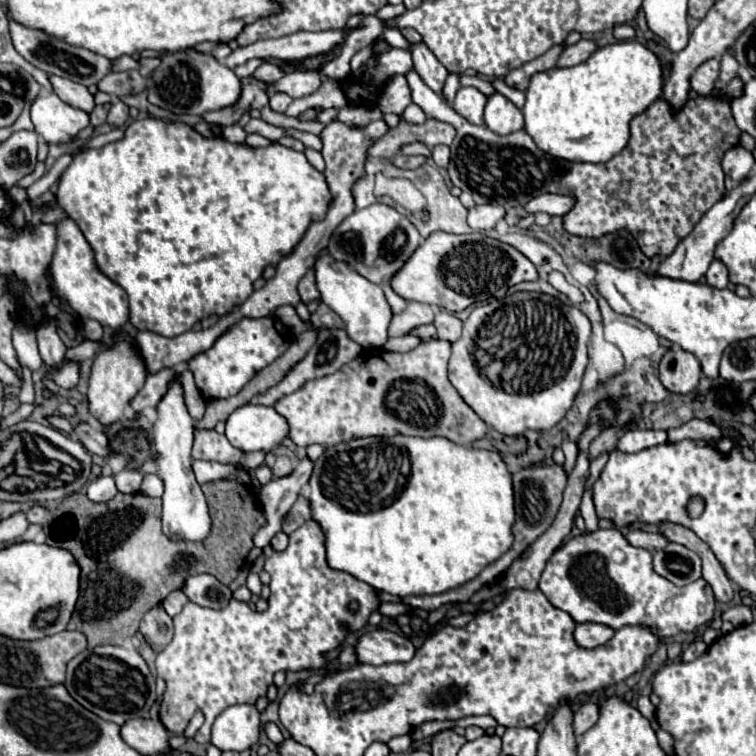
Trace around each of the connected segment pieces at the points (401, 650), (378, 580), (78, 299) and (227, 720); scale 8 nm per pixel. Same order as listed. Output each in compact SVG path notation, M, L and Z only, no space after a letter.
M373 630L359 638L357 658L359 664L391 664L409 662L415 656L415 646L405 638L389 630Z
M391 436L391 438L357 438L351 442L343 442L325 450L321 458L315 460L315 470L309 480L311 494L311 512L313 518L321 524L325 534L327 546L327 562L335 570L343 570L355 576L361 582L371 584L373 588L389 594L405 596L419 596L419 594L443 594L447 590L459 588L465 582L479 576L479 572L493 564L501 554L505 554L513 544L513 524L515 524L515 498L513 498L513 484L511 472L507 470L505 462L497 452L489 452L483 448L459 446L447 438L415 438L415 436Z
M71 218L57 224L57 250L51 262L51 276L53 294L61 302L69 304L81 318L93 318L113 330L119 330L129 320L129 302L125 290L97 268L95 254L89 242Z
M235 704L223 710L211 732L211 744L219 750L249 750L259 740L260 713L251 704Z

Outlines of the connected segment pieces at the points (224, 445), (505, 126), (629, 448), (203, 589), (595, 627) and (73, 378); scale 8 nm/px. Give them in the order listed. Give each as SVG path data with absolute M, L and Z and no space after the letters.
M195 428L195 442L193 442L193 458L195 460L217 460L227 464L237 464L243 452L233 448L225 434L215 430L199 430Z
M495 92L485 106L485 126L495 134L505 136L523 130L523 114L511 100Z
M629 430L617 442L617 450L621 450L621 452L639 452L639 450L645 450L649 446L663 444L665 440L667 440L665 432L659 432L659 430Z
M211 574L189 576L181 590L185 592L185 596L191 602L195 602L203 608L219 610L219 608L225 608L231 600L231 590Z
M577 624L575 628L575 642L583 648L597 648L603 646L605 642L611 640L611 636L615 634L613 628L607 628L605 624Z
M65 360L61 370L45 374L47 378L51 378L55 384L59 386L67 386L67 388L75 388L79 382L79 364L75 360Z

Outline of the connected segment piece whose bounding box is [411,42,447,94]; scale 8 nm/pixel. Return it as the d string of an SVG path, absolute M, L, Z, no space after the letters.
M423 42L413 44L411 54L413 54L415 72L421 76L421 80L423 80L429 88L435 88L435 92L441 94L443 84L445 84L445 78L447 78L445 66L433 56L433 52L431 52Z

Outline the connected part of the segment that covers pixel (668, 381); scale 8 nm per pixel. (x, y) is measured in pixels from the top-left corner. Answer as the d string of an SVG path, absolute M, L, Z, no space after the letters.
M669 346L665 356L659 362L659 380L661 384L675 394L689 394L691 390L697 388L701 378L701 364L699 360L679 348L679 346Z

